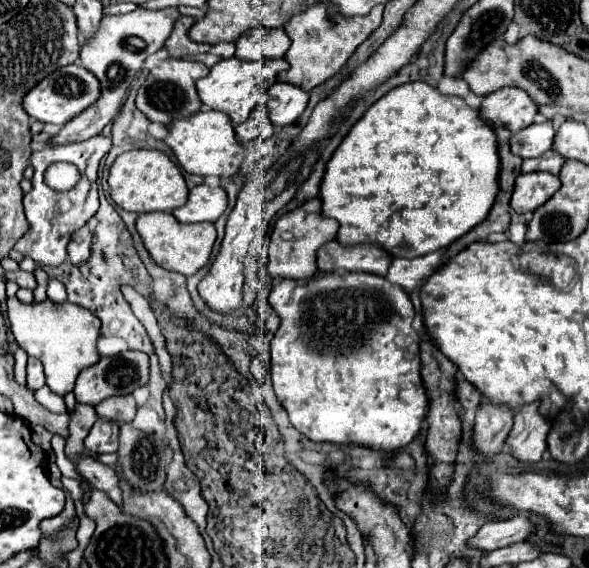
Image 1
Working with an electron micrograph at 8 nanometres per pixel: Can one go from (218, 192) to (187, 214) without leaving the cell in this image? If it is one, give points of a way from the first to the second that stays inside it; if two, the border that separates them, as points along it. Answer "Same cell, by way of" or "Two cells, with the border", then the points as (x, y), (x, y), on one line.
Same cell, by way of (205, 213)

